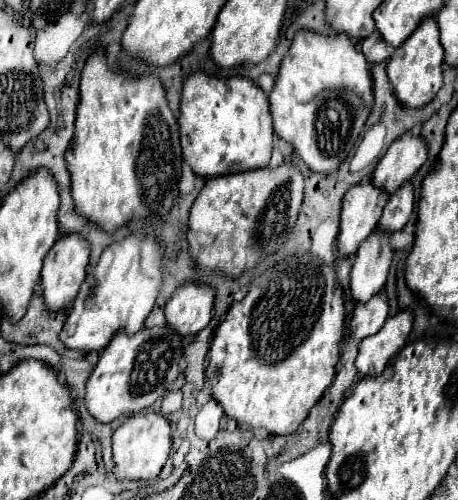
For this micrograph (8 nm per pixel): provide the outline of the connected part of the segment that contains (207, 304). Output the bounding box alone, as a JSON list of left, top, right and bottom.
[165,281,215,335]

